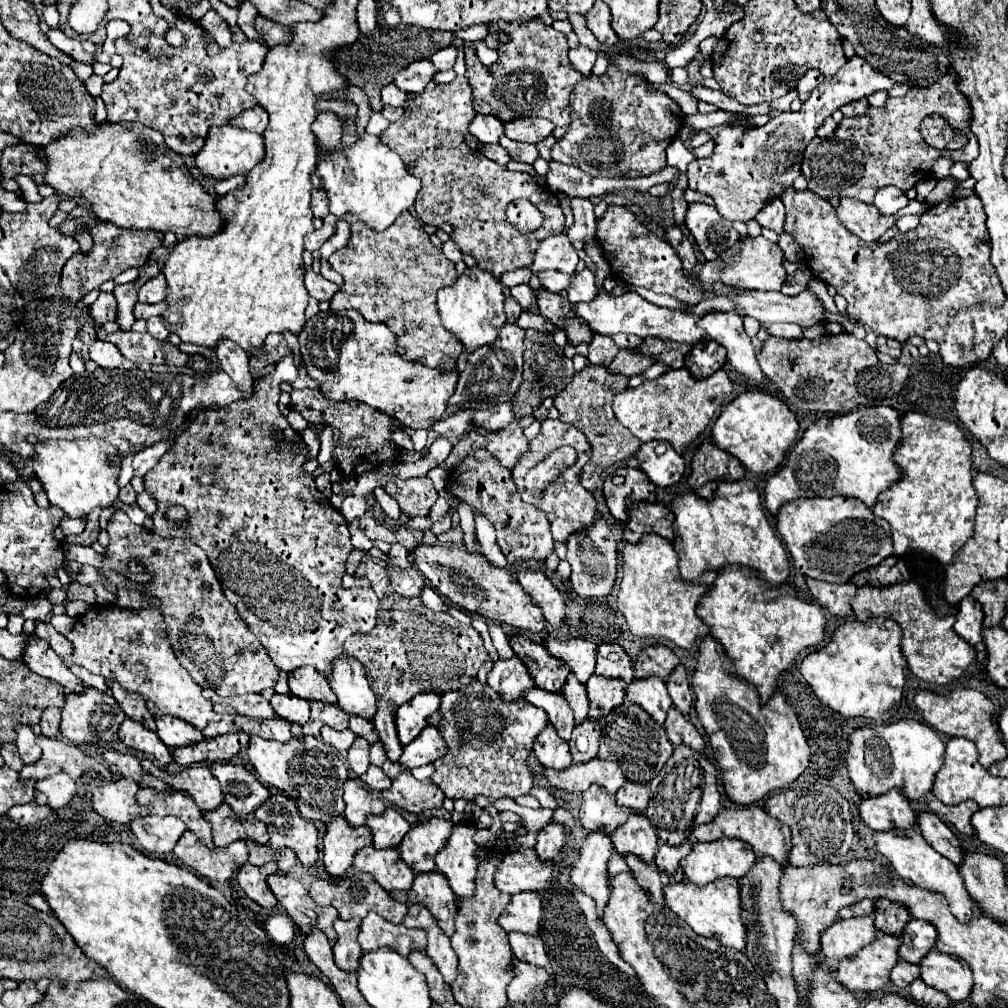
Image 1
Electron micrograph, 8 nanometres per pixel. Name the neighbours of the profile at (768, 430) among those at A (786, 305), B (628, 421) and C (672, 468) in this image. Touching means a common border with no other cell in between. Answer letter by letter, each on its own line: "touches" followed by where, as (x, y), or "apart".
A: apart
B: touches (719, 410)
C: apart

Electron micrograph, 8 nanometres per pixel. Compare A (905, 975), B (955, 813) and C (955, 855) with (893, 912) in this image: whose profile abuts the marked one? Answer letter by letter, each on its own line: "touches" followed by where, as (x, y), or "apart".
A: apart
B: apart
C: apart

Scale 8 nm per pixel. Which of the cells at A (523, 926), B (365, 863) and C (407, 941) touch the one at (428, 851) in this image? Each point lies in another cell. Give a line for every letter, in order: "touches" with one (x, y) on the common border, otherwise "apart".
A: apart
B: touches (404, 861)
C: apart

